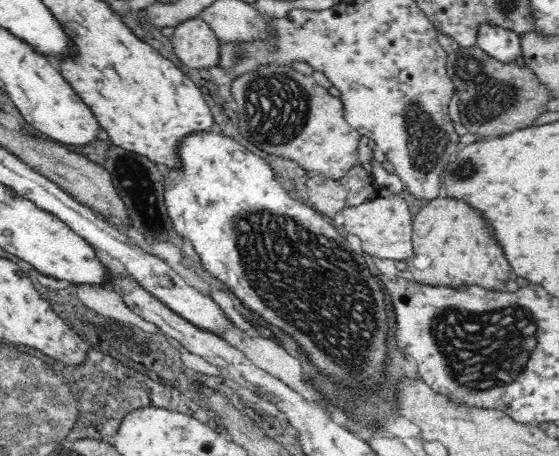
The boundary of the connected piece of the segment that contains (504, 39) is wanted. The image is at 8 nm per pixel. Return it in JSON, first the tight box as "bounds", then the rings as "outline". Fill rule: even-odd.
{"bounds":[476,23,521,63],"outline":[[[485,23],[478,27],[476,45],[501,63],[516,63],[521,57],[520,34]]]}

